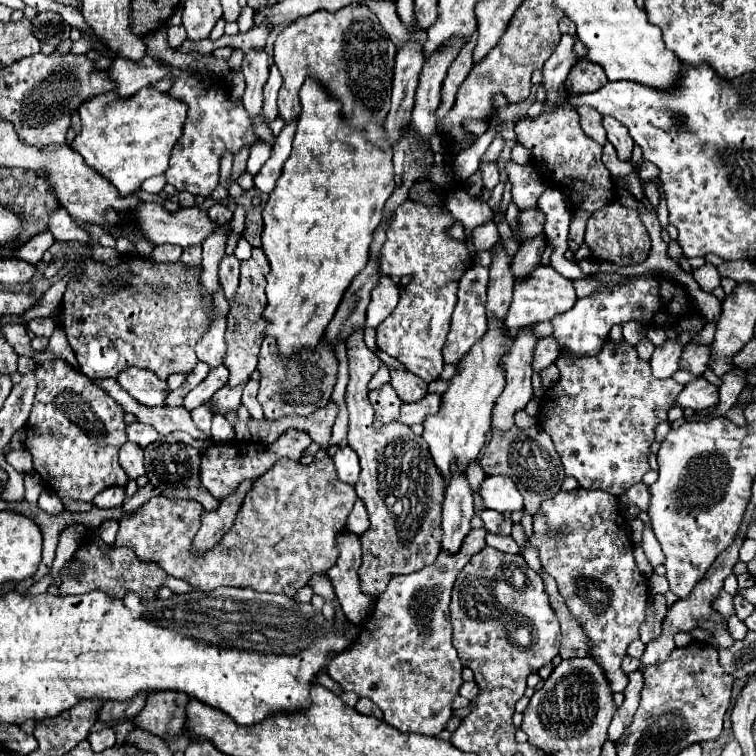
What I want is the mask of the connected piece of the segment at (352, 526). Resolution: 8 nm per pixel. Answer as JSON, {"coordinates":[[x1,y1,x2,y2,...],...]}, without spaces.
{"coordinates":[[357,499,351,513,349,513,349,517,347,517,347,531,355,533,355,535,361,535,367,527,369,527,369,519,367,519,365,505,363,505,361,499]]}

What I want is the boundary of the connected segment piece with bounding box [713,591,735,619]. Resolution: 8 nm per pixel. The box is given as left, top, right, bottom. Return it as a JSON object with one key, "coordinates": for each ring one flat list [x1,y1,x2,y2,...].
{"coordinates":[[725,591,719,595,719,599,713,603,713,607,715,607,725,619,729,619,729,617,735,613,735,611,733,611,733,597,731,597,729,593,725,593]]}

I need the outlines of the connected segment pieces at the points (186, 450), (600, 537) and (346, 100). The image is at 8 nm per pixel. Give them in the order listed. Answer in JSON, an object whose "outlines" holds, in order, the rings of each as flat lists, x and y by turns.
{"outlines":[[[157,441,145,447,145,469,147,469,149,483,161,489,163,497,169,495,171,499,193,499,199,501,205,511,213,511,217,509,219,501,211,493,207,493,207,489,201,485,199,463,201,463,201,451,185,443]],[[573,489,559,491,553,499,543,501,539,513,533,515,533,535,529,543,539,551,543,569,557,581,559,593,563,595,569,611,579,619,585,635,591,641,591,657,605,669,613,693,625,691,629,683,627,673,621,669,621,661,631,641,639,639,639,625,645,619,645,605,649,599,647,579,639,573,633,559,633,543,627,537,627,521,621,515,617,497,605,491]],[[347,5,333,13,317,11,299,17,287,25,275,41,275,65,283,77,277,101,279,117,285,125,299,117,301,104,297,91,303,81,311,77,317,79,333,99,341,101,341,117,347,125,355,129,363,129,367,123,383,125,389,111,395,51,389,35,365,5]]]}

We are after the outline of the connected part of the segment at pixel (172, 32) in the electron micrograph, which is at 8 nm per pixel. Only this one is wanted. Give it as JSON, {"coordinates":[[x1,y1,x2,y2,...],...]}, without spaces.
{"coordinates":[[169,27,167,31,167,41,169,41,169,47,177,49,181,47,185,41,187,41,187,33,183,27]]}

